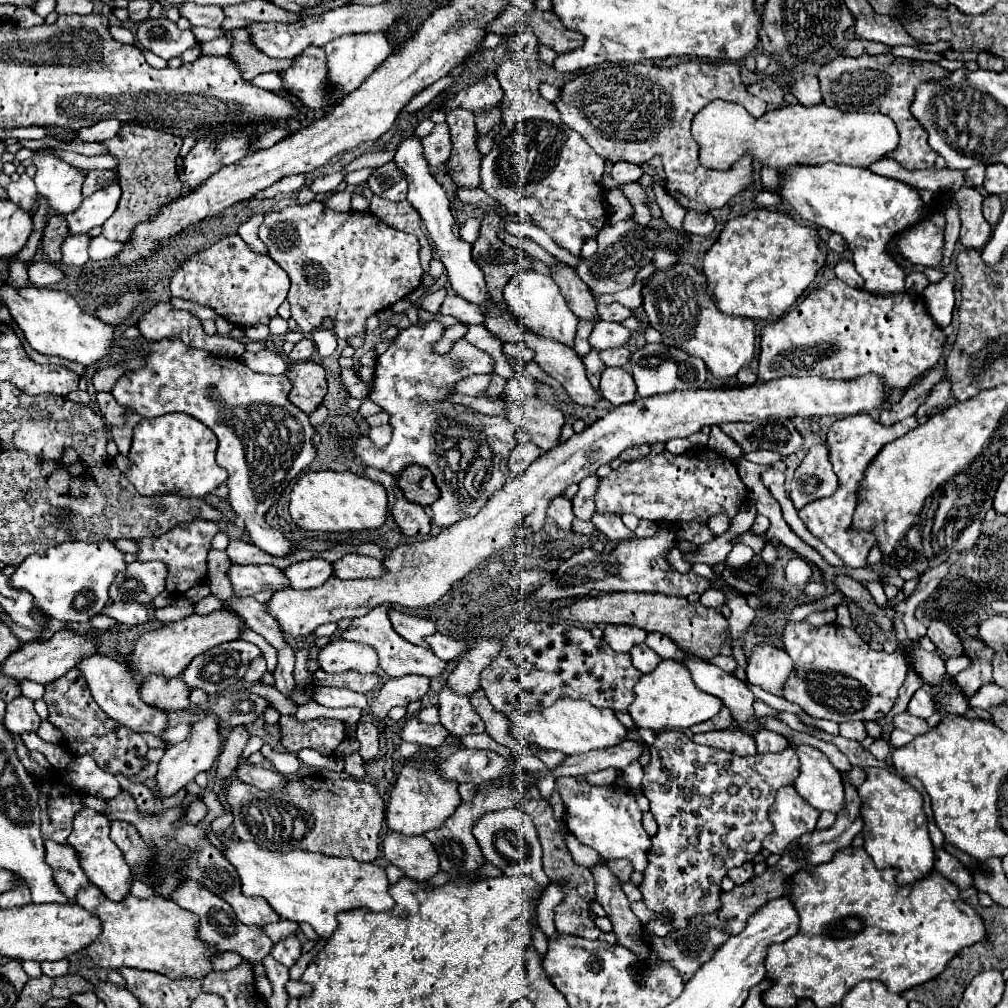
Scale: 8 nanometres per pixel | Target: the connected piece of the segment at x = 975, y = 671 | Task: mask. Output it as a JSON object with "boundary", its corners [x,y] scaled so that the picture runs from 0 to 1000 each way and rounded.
{"boundary":[[[964,652],[964,662],[956,664],[954,668],[950,668],[946,672],[948,680],[954,684],[954,688],[958,691],[964,691],[974,680],[982,680],[986,678],[986,672],[984,672],[984,660],[976,654],[968,654]]]}

